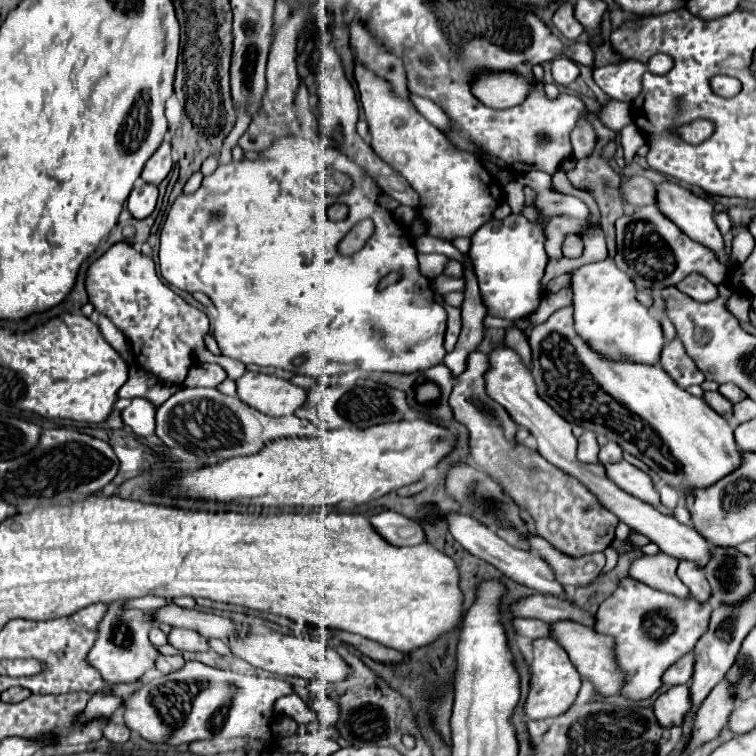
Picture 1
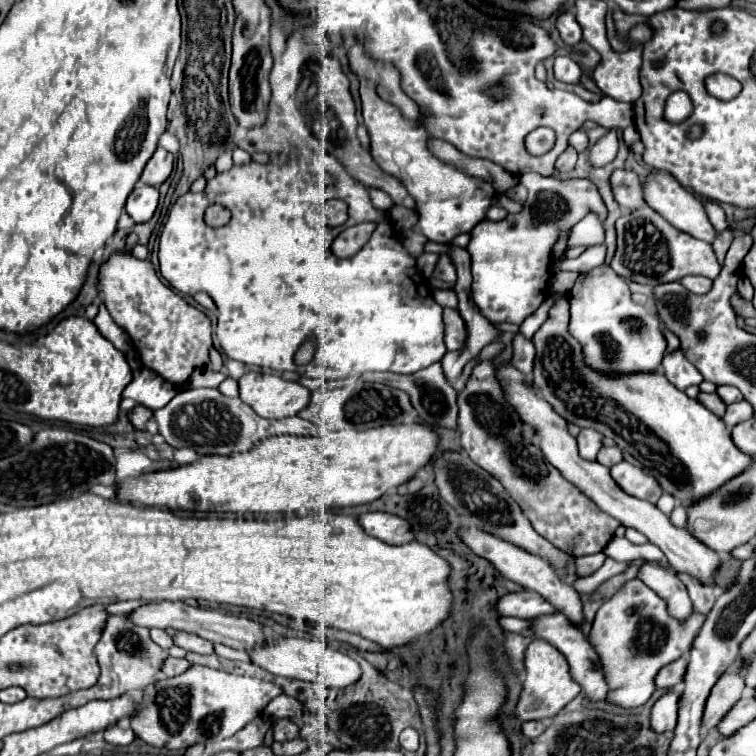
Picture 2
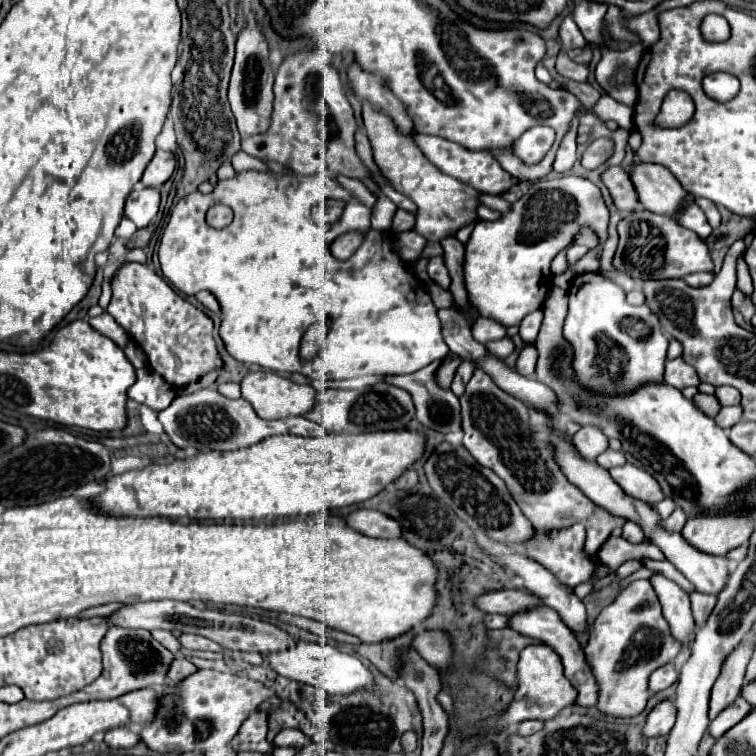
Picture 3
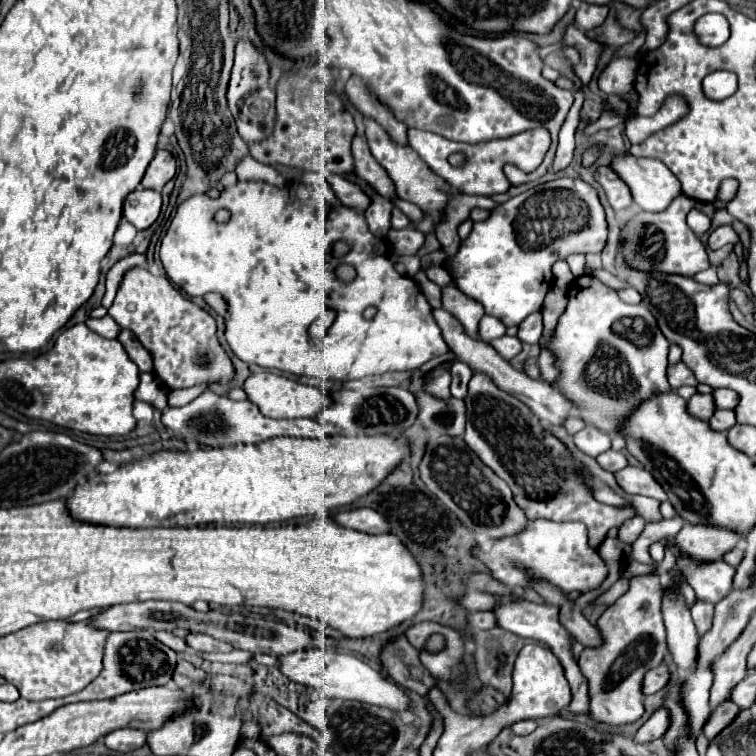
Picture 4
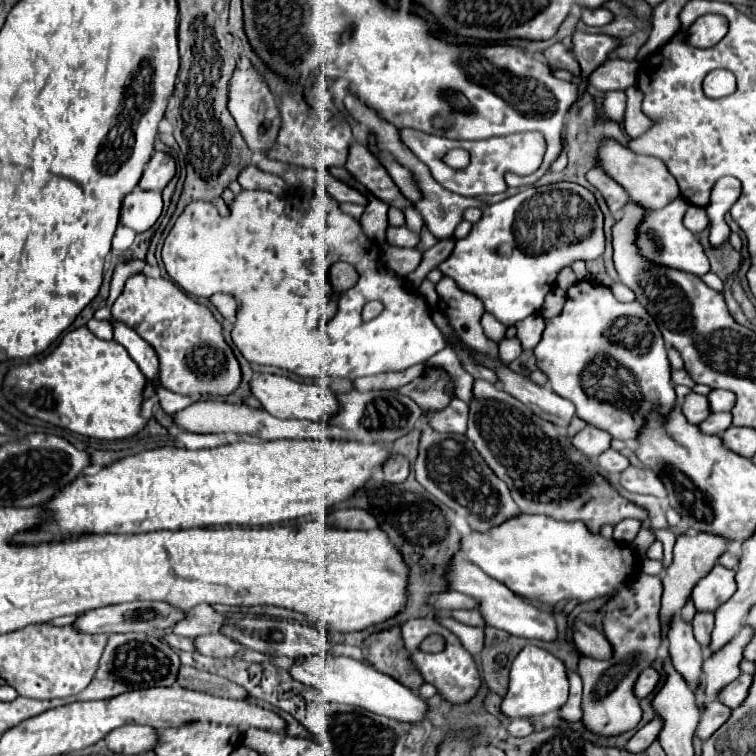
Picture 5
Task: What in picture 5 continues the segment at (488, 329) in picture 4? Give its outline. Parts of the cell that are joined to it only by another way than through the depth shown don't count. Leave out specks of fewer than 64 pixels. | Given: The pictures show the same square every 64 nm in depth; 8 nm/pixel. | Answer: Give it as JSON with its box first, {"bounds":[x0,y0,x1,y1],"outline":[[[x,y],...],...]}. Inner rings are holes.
{"bounds":[481,314,506,342],"outline":[[[484,314],[481,318],[481,325],[484,334],[486,334],[490,340],[494,340],[494,342],[500,342],[500,340],[504,338],[504,334],[506,334],[506,326],[500,324],[492,314]]]}

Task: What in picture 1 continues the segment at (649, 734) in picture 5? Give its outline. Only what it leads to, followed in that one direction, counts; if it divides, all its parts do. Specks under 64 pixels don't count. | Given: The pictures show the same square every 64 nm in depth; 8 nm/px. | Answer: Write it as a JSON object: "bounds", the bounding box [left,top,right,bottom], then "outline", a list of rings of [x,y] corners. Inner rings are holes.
{"bounds":[654,684,692,726],"outline":[[[688,684],[668,688],[654,702],[654,714],[660,720],[660,726],[680,726],[690,708],[692,698]]]}

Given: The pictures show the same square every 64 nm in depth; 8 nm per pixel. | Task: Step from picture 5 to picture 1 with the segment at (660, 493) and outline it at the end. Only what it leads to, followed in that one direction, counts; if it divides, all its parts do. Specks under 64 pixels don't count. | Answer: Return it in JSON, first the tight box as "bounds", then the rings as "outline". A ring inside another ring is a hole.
{"bounds":[604,460,661,509],"outline":[[[620,460],[616,464],[606,464],[604,466],[606,476],[624,492],[652,504],[654,508],[661,509],[660,496],[650,480],[650,476],[642,470],[638,470],[636,466],[632,466],[626,460]]]}

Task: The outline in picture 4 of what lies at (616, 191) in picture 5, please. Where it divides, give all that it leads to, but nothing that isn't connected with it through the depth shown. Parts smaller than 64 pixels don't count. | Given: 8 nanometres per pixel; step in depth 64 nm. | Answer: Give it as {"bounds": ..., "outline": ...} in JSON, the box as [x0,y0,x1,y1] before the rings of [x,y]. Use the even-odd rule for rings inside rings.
{"bounds":[596,166,632,212],"outline":[[[608,166],[608,168],[598,168],[596,172],[596,182],[602,184],[606,196],[608,196],[608,202],[612,204],[612,208],[618,212],[618,210],[624,210],[628,206],[632,206],[632,194],[628,190],[628,186],[620,180],[620,176]]]}

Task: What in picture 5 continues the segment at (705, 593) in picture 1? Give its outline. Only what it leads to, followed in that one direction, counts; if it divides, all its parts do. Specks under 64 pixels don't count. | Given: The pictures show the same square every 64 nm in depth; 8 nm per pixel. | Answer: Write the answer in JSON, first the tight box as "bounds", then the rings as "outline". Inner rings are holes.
{"bounds":[692,610,714,648],"outline":[[[696,610],[692,626],[694,626],[694,636],[696,636],[696,640],[700,642],[702,648],[708,646],[708,636],[712,634],[712,624],[714,624],[714,614],[712,612]]]}

